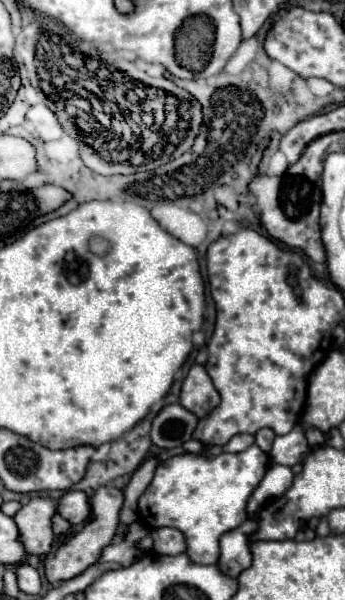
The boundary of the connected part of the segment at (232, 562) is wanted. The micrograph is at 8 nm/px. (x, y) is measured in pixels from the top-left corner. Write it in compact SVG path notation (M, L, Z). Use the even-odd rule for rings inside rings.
M247 519L239 529L233 529L231 533L225 533L219 541L219 569L229 575L237 577L243 569L251 565L251 553L249 553L249 529L247 527L257 527L253 519Z

